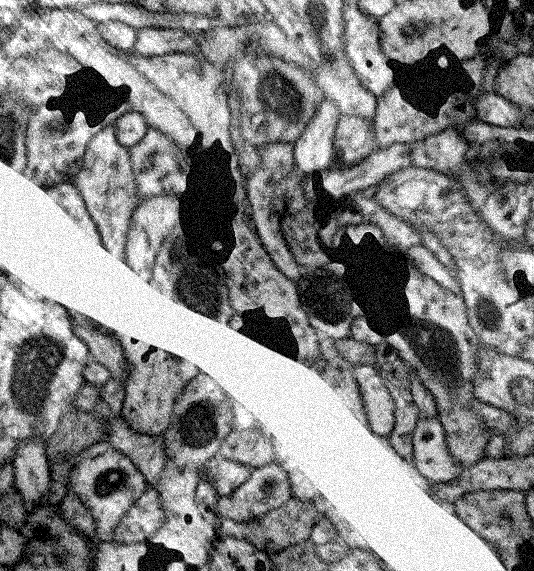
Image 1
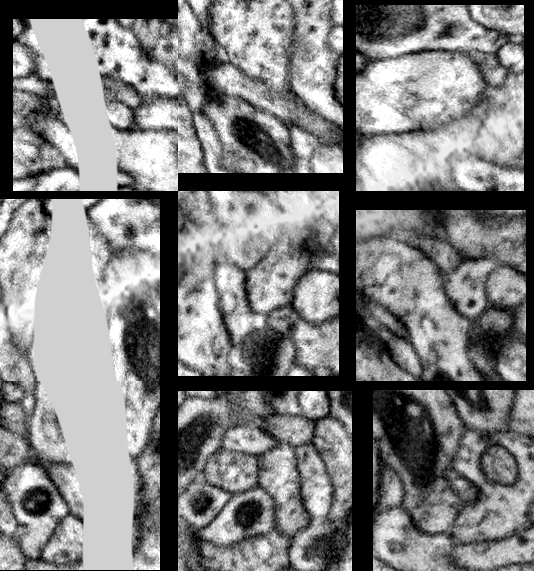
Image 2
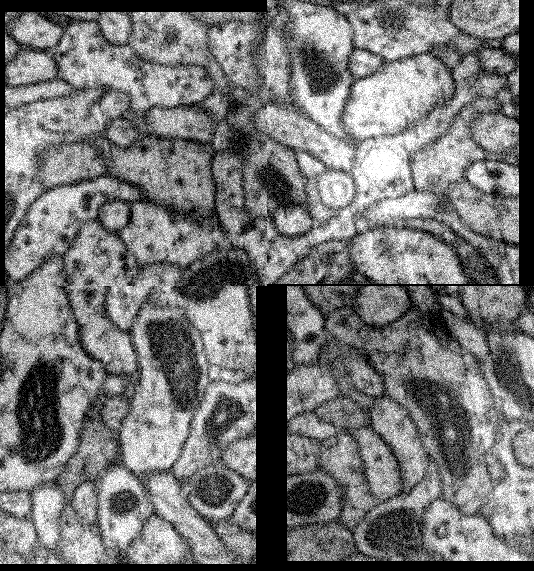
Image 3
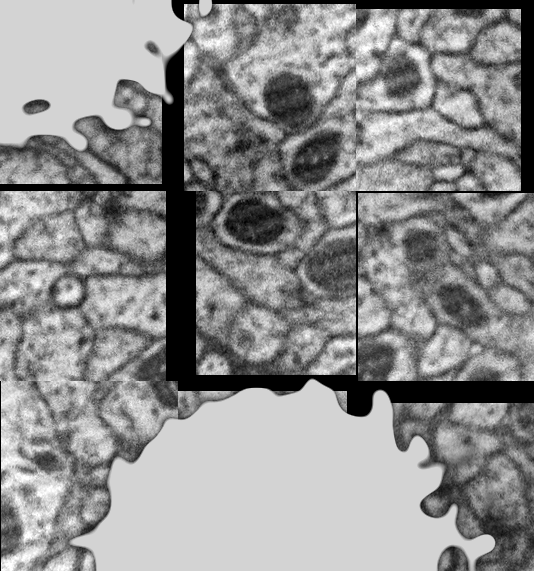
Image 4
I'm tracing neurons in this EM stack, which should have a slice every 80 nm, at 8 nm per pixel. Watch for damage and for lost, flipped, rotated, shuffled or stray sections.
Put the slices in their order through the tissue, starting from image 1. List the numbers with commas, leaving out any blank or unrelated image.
1, 2, 3, 4

